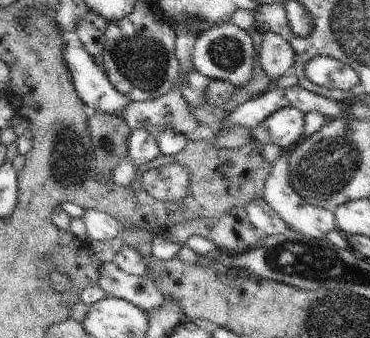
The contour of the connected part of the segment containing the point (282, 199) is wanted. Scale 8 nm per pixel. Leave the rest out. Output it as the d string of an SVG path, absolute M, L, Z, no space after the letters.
M294 145L291 149L285 150L283 154L276 160L271 174L268 176L264 186L263 200L285 221L285 224L293 231L301 233L306 237L319 240L328 240L328 234L333 231L339 231L337 219L331 211L311 206L305 202L295 190L291 188L291 173L289 173L288 158L298 145Z

